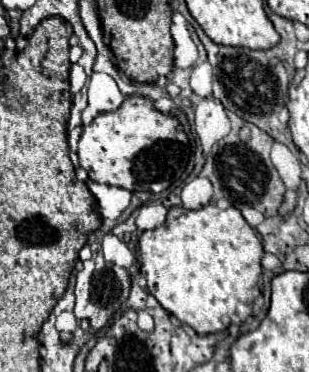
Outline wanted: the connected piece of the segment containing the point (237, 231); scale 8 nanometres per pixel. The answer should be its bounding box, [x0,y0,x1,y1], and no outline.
[138,203,264,335]

